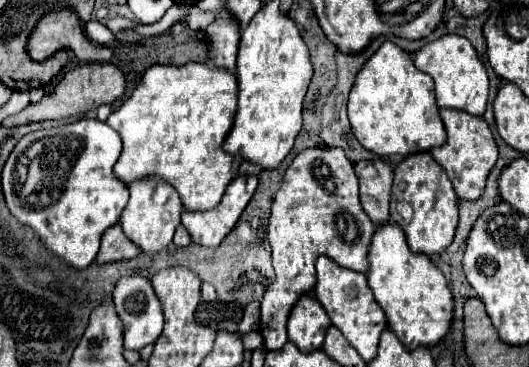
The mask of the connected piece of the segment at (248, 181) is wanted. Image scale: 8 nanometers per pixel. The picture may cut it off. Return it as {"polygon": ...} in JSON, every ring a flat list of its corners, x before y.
{"polygon":[[238,176,226,190,222,202,204,212,182,212,182,224,194,244,216,248,236,226,246,204,254,196,258,176]]}

